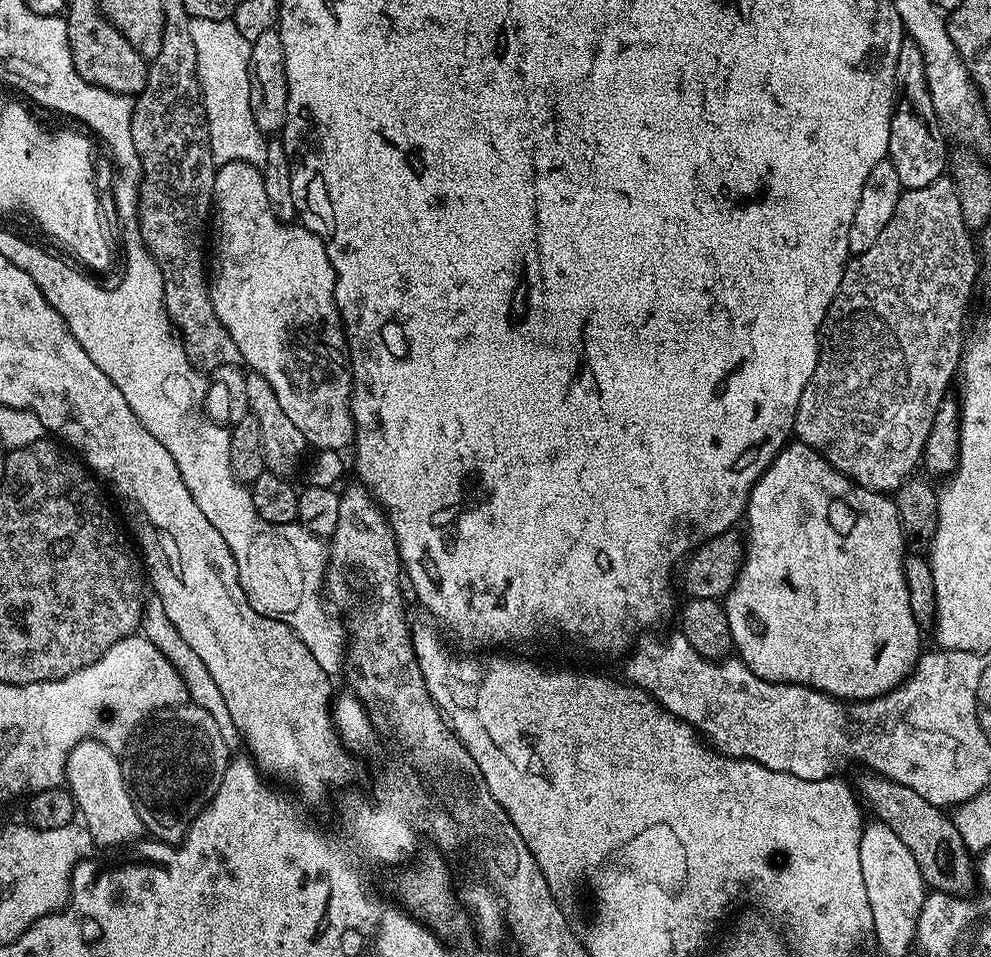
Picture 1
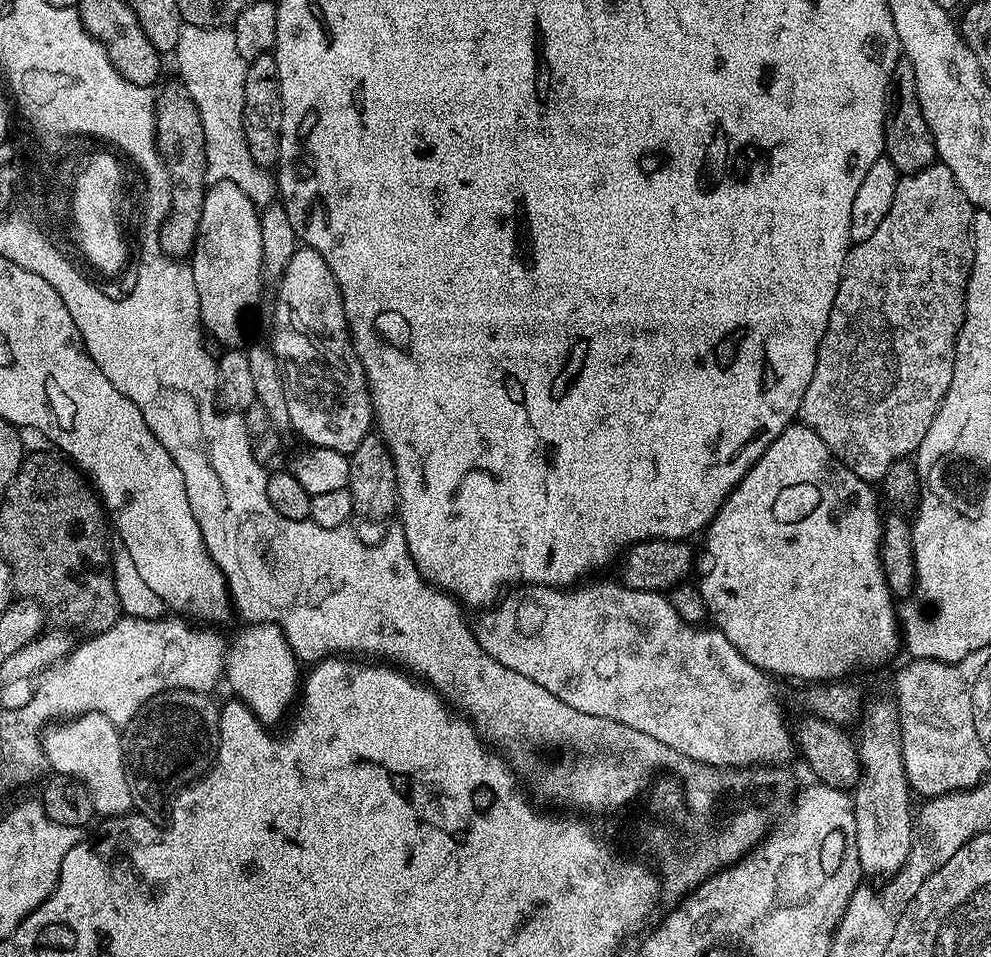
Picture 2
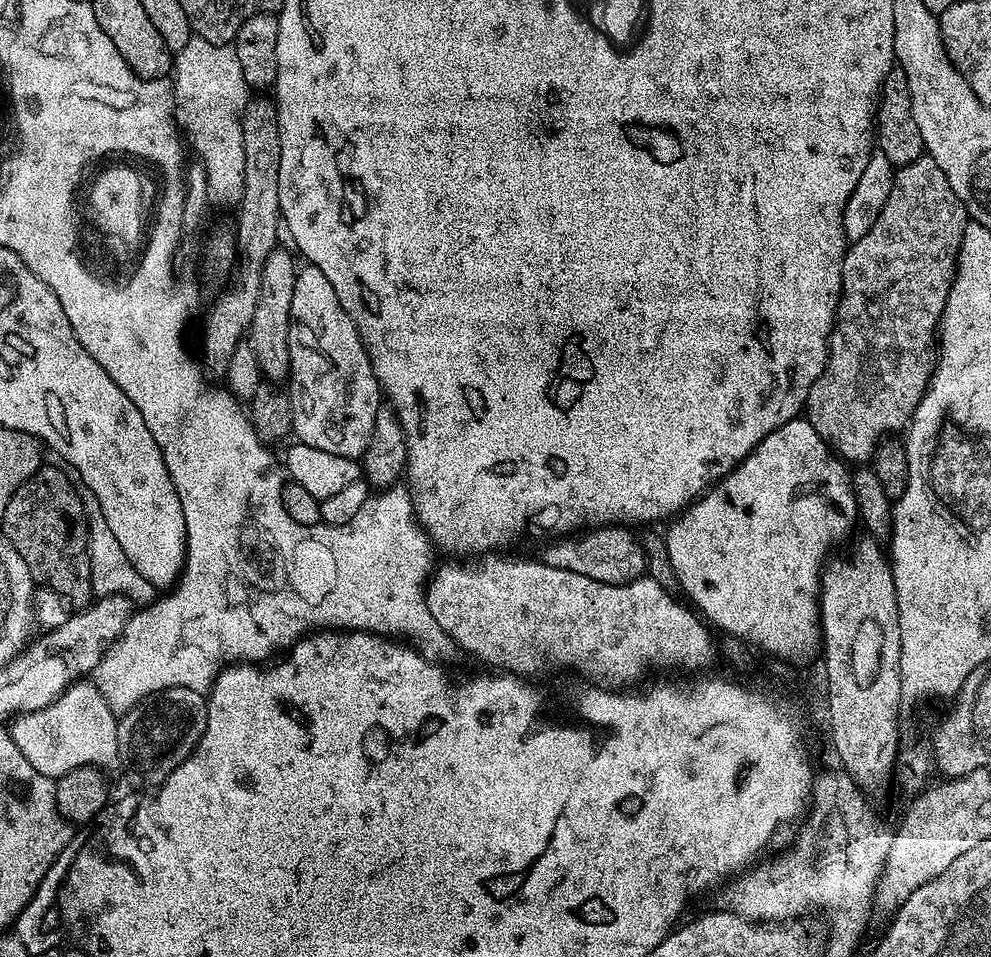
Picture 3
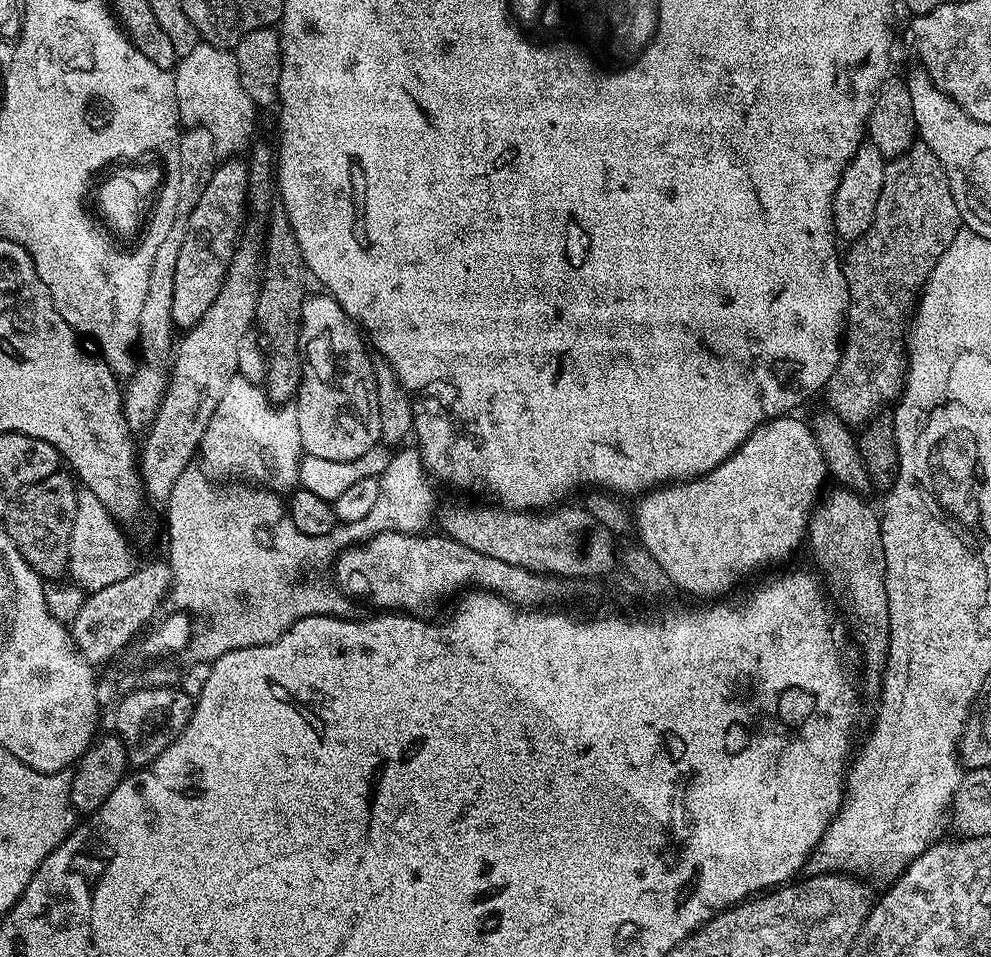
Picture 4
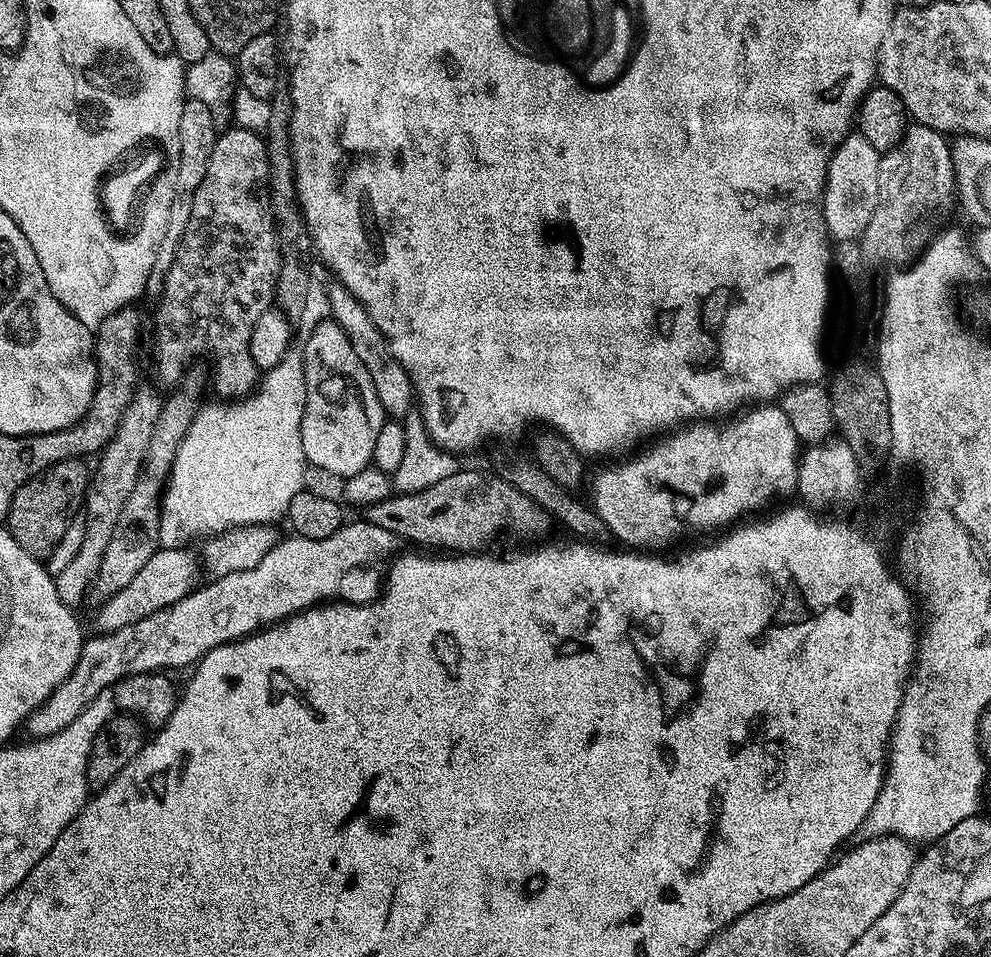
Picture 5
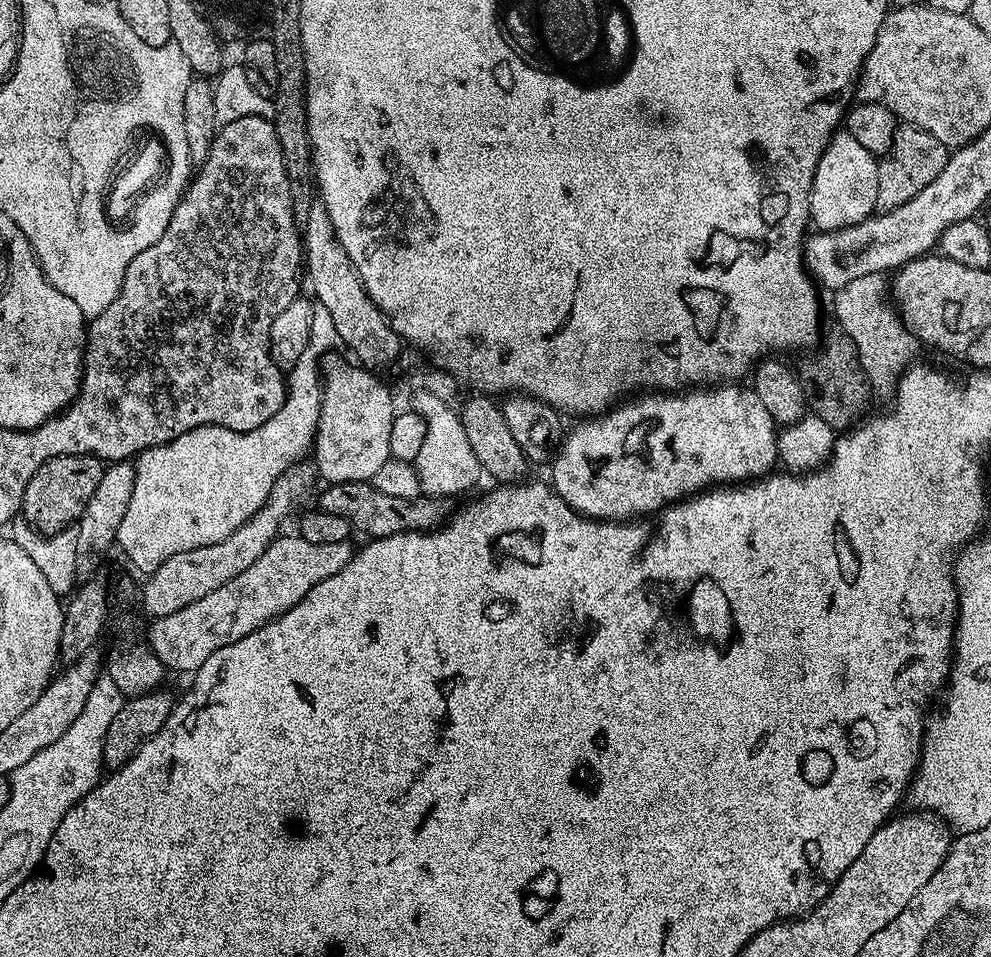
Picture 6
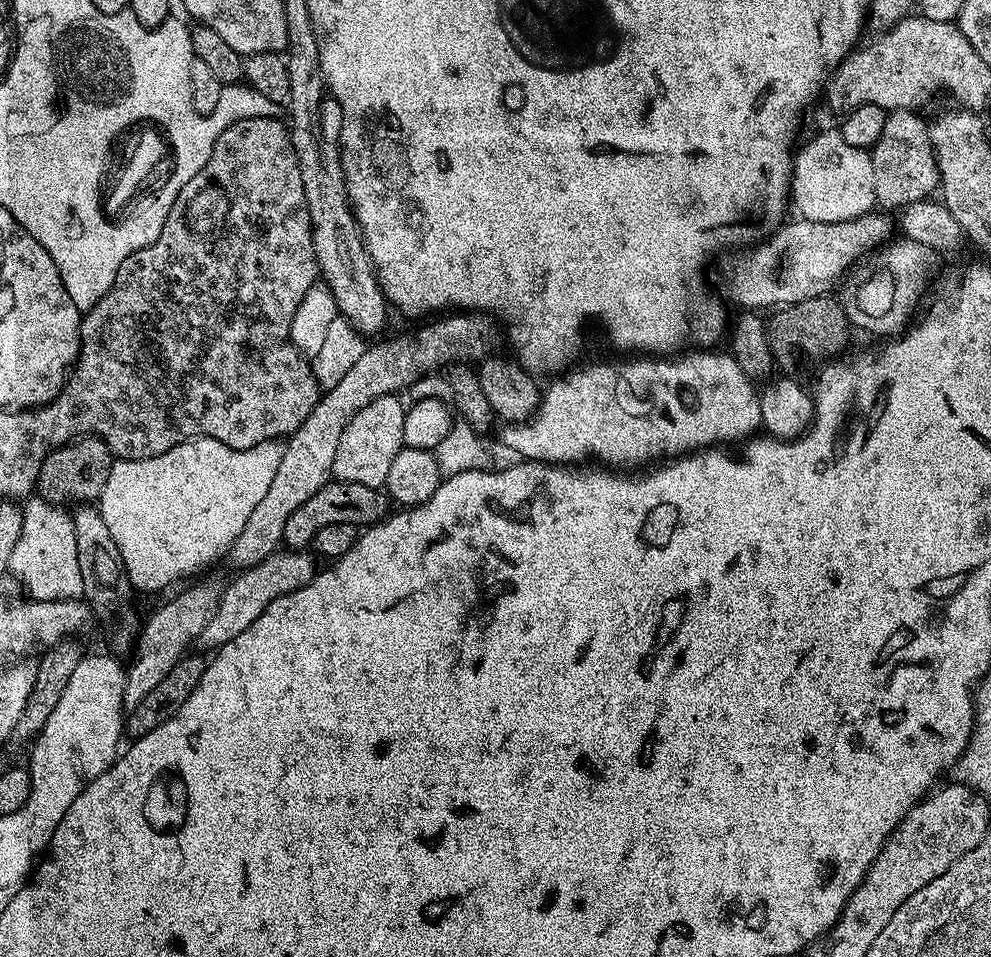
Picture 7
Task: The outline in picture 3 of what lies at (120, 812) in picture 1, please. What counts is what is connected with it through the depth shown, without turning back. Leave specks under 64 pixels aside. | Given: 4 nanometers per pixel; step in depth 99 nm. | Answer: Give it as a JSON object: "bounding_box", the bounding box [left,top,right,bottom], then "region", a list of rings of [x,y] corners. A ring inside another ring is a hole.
{"bounding_box":[10,682,120,777],"region":[[[77,682],[50,706],[15,717],[10,731],[18,750],[22,750],[26,762],[30,762],[33,773],[55,777],[87,764],[101,770],[108,770],[112,763],[115,765],[120,759],[117,723],[117,713],[112,711],[106,698],[102,698],[95,683]]]}

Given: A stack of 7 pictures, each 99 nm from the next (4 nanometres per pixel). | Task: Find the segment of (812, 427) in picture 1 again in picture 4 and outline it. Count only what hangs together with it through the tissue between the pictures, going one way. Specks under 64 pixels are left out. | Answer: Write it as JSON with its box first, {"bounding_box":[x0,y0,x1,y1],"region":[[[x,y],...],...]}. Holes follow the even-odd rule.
{"bounding_box":[822,142,962,426],"region":[[[923,142],[913,144],[910,150],[906,150],[901,156],[893,156],[885,163],[884,181],[882,182],[882,194],[878,194],[878,206],[874,210],[874,222],[870,222],[870,230],[866,230],[866,234],[859,236],[857,240],[851,241],[852,248],[843,257],[844,277],[848,283],[848,314],[846,317],[846,327],[842,337],[842,351],[840,361],[834,370],[834,374],[830,378],[830,382],[825,386],[822,396],[826,398],[827,407],[849,426],[863,426],[873,419],[881,411],[880,404],[895,401],[899,397],[906,379],[906,325],[910,320],[910,313],[913,311],[914,305],[917,303],[918,297],[923,289],[926,281],[930,278],[930,274],[934,270],[934,266],[938,262],[938,258],[942,258],[942,254],[946,250],[946,246],[950,246],[950,242],[954,242],[954,234],[958,234],[962,227],[960,219],[960,211],[954,202],[954,194],[950,190],[950,182],[946,178],[946,174],[942,170],[942,162],[938,162],[938,158],[934,154],[934,150],[930,150]]]}

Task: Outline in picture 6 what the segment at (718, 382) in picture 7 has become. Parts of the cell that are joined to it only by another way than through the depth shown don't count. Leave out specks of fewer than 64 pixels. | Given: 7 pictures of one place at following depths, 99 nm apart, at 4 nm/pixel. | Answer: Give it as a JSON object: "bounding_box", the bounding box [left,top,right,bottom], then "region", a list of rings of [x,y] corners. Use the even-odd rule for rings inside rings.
{"bounding_box":[551,382,778,522],"region":[[[728,382],[723,386],[700,386],[695,390],[685,391],[683,394],[652,394],[649,395],[652,396],[649,400],[644,400],[641,404],[636,401],[636,398],[632,398],[595,418],[588,418],[577,423],[580,425],[572,433],[569,431],[559,445],[560,453],[557,454],[556,461],[552,464],[551,483],[558,495],[582,516],[591,516],[594,520],[632,522],[637,518],[647,517],[644,516],[647,512],[659,513],[665,506],[679,501],[689,494],[699,494],[713,486],[728,486],[733,482],[748,482],[753,478],[763,478],[769,475],[775,469],[772,467],[777,467],[778,464],[778,425],[772,419],[770,410],[766,410],[766,406],[762,406],[762,398],[758,398],[758,394],[753,392],[751,387],[739,388],[740,386],[739,383]],[[644,423],[648,423],[648,433],[644,436],[644,449],[640,453],[636,453],[636,424]]]}

